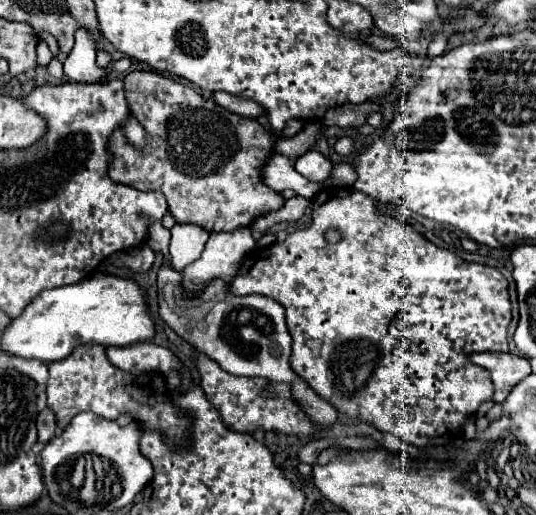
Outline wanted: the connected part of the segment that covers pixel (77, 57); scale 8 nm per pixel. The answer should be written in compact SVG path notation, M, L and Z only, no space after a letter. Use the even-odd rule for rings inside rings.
M79 33L73 51L67 55L63 63L65 75L77 83L97 83L103 77L103 69L95 65L95 55L97 55L95 41L89 35Z

